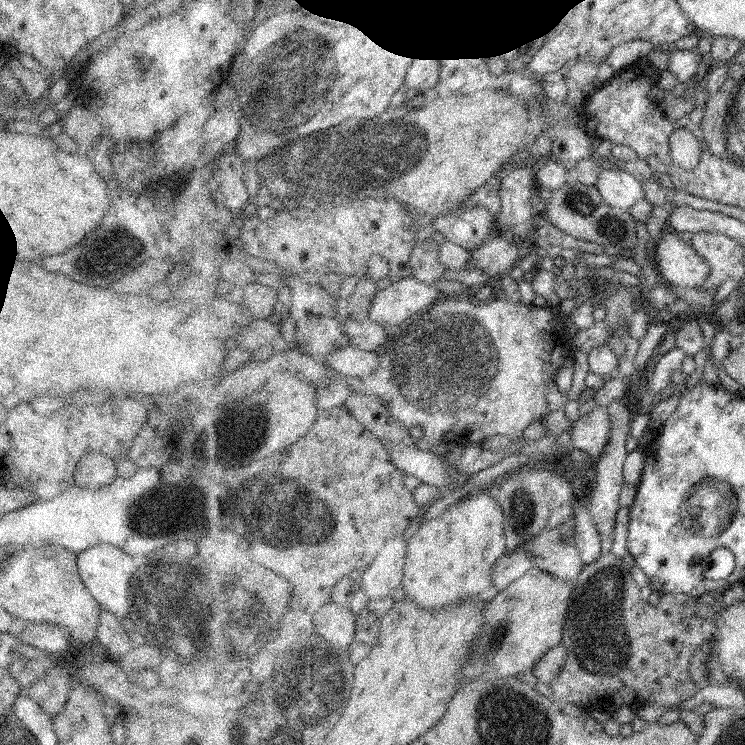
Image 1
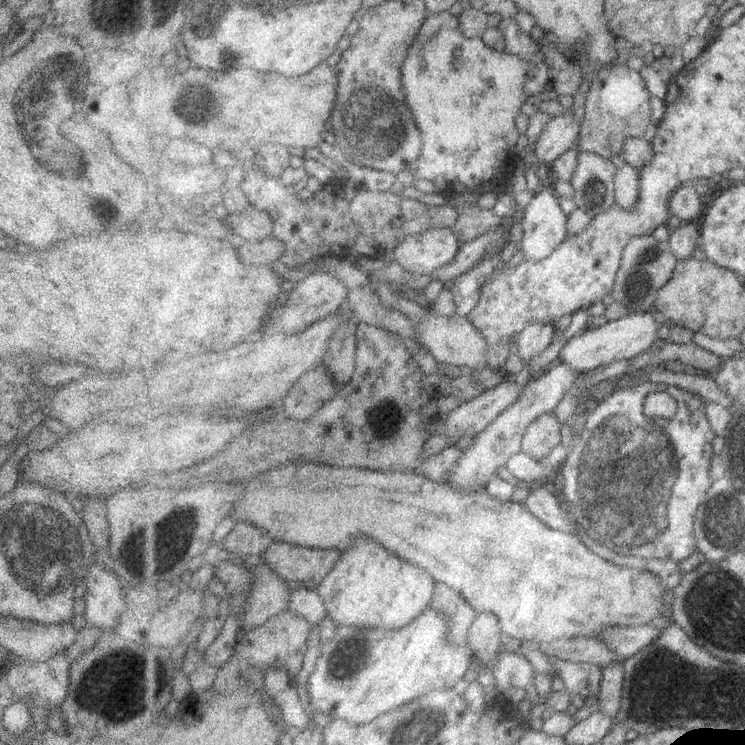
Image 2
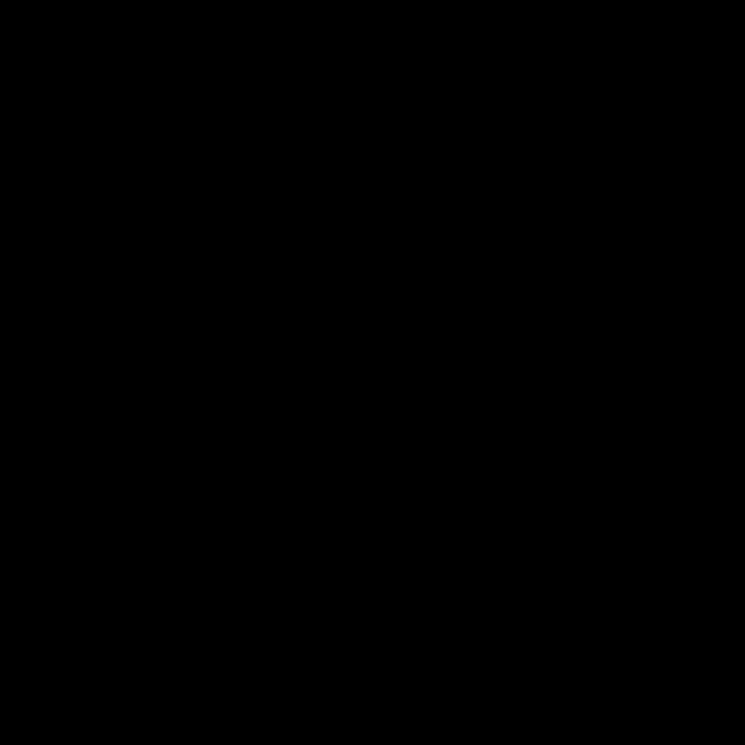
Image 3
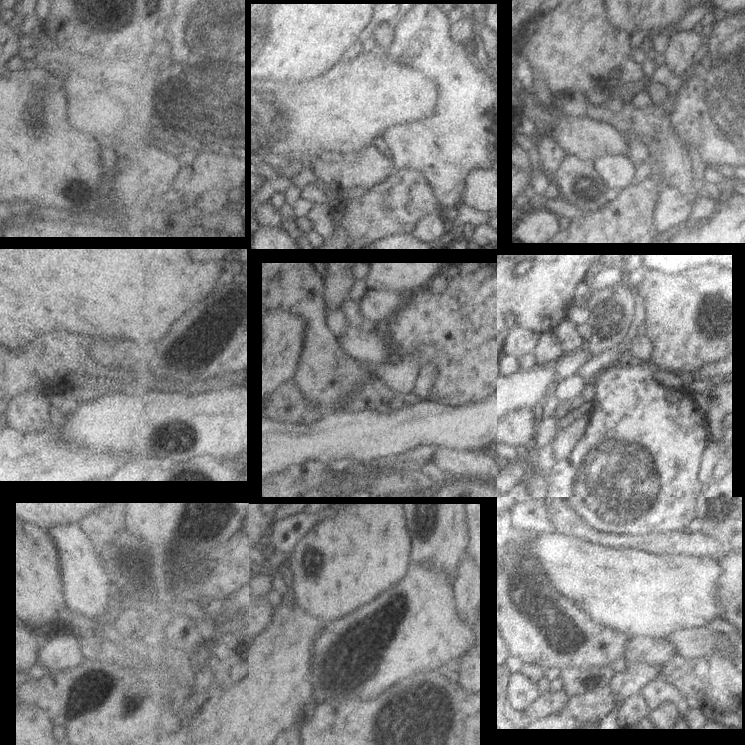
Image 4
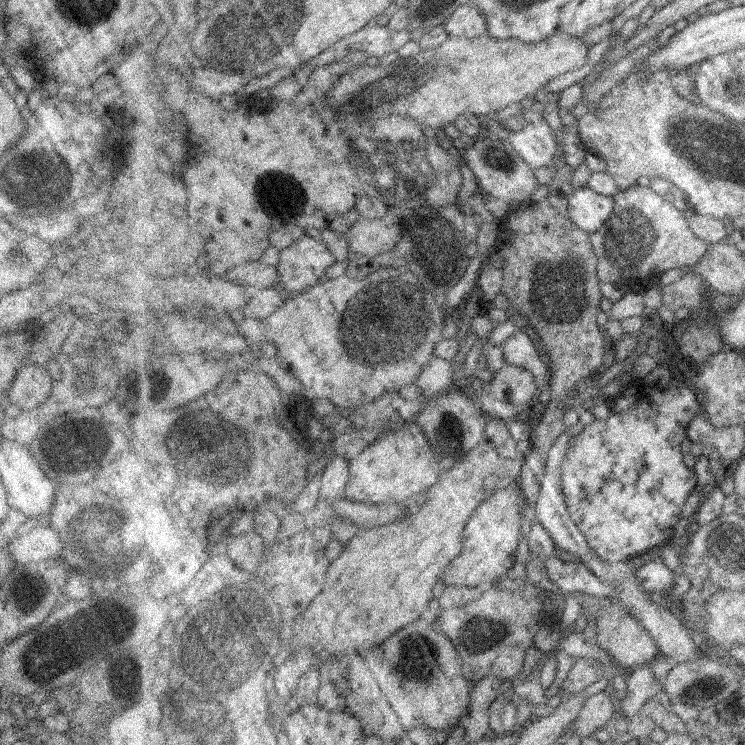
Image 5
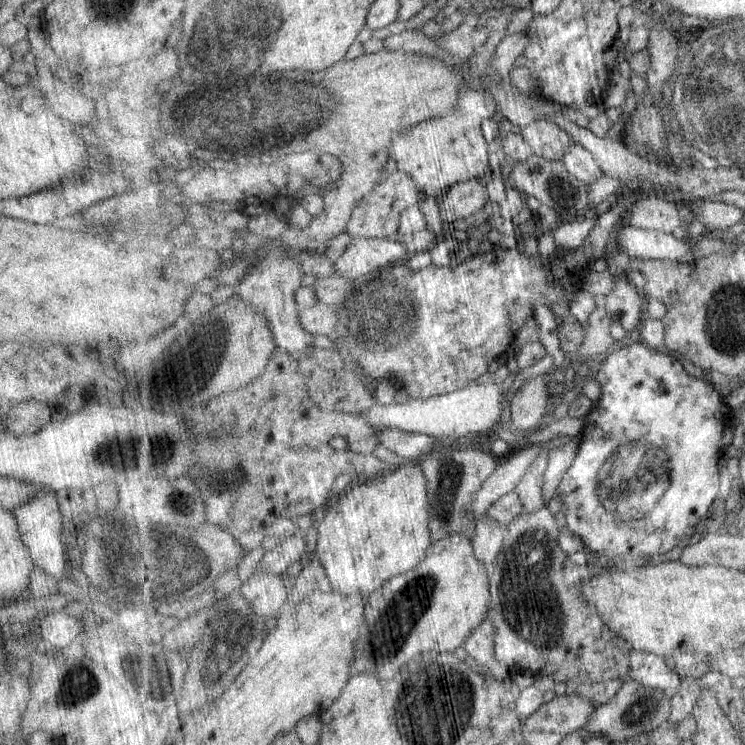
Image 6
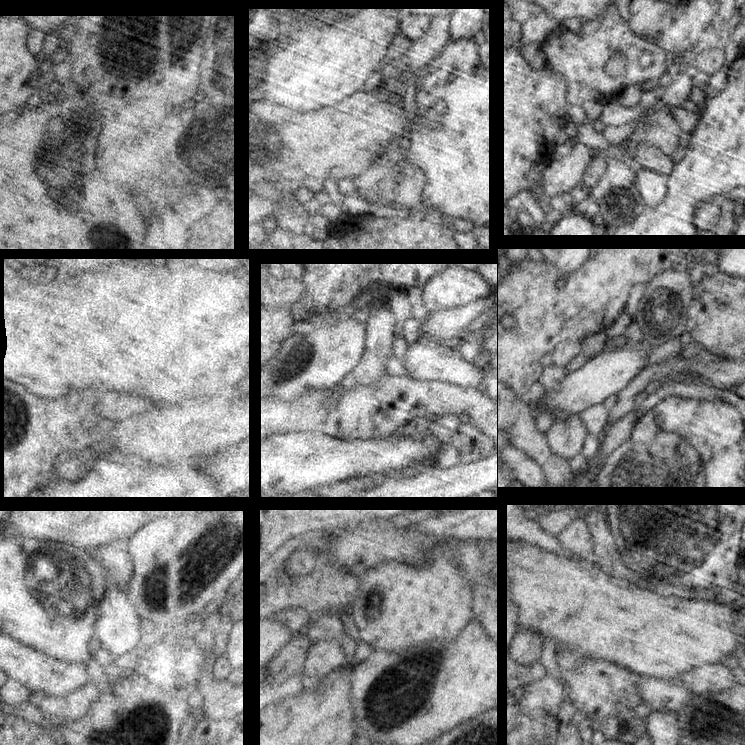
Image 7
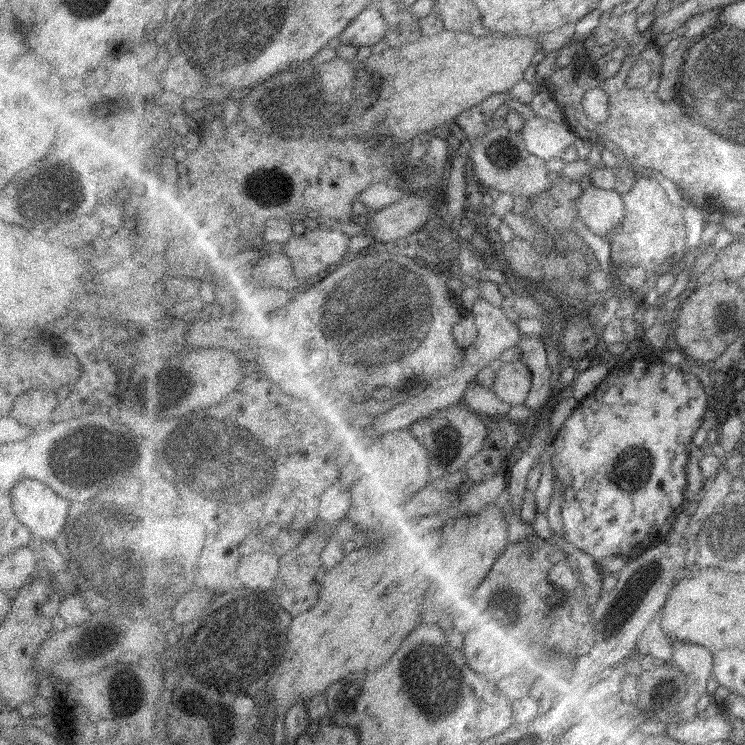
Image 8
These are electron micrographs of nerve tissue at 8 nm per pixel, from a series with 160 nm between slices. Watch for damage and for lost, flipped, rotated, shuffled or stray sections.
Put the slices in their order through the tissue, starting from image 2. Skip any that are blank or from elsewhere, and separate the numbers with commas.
2, 7, 4, 6, 1, 8, 5

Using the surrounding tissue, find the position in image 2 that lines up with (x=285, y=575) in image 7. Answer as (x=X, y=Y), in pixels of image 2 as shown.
(x=244, y=536)

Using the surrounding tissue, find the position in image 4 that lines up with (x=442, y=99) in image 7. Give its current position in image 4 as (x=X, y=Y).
(x=417, y=75)

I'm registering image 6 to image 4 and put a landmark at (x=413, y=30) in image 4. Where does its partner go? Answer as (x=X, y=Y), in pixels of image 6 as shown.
(x=411, y=27)

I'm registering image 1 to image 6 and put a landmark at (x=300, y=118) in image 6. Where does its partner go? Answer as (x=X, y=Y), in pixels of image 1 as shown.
(x=353, y=167)

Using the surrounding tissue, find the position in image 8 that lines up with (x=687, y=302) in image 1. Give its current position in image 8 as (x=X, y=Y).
(x=620, y=262)

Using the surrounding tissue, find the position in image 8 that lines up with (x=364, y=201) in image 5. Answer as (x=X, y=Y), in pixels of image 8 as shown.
(x=357, y=194)

